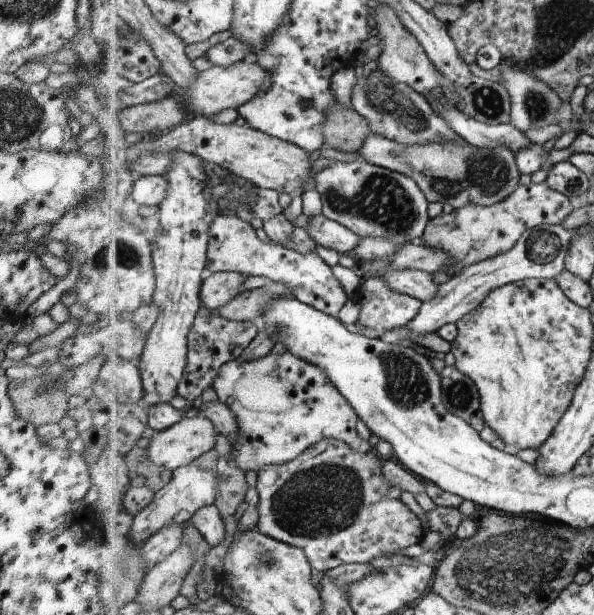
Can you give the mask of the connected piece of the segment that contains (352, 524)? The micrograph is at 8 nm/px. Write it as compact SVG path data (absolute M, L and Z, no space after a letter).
M324 440L318 442L316 446L308 448L303 454L300 454L299 458L294 458L291 462L284 462L284 464L276 464L264 466L263 469L257 472L257 493L260 497L258 505L260 519L258 522L258 530L263 531L268 536L272 536L275 540L296 546L306 552L308 560L312 564L312 567L319 573L328 573L339 565L343 564L371 564L371 563L383 563L388 561L395 552L403 548L408 548L414 544L420 544L424 537L424 524L422 520L406 506L399 499L392 498L389 490L391 488L397 488L394 484L386 482L384 478L384 463L385 460L378 453L376 449L366 453L353 450L348 444L340 442L338 440Z

